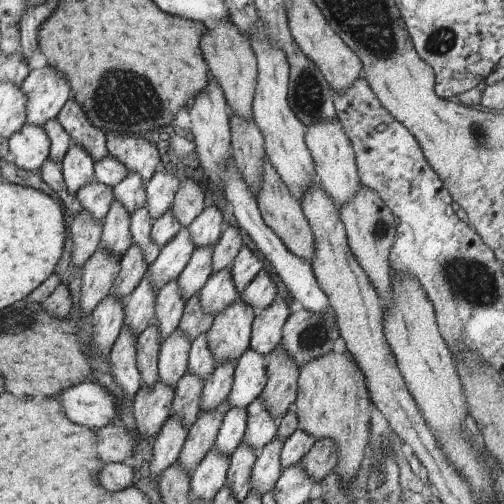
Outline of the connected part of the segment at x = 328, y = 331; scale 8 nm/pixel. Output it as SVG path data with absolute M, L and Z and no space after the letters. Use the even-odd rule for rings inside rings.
M304 308L286 320L280 345L301 368L310 360L332 351L339 337L338 322L332 308L328 308L328 312L310 312Z

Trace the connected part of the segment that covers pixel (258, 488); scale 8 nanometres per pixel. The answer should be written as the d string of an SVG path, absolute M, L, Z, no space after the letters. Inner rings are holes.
M274 438L258 452L256 464L250 472L251 490L264 495L275 487L280 478L282 464L280 464L280 452L284 446L284 440Z

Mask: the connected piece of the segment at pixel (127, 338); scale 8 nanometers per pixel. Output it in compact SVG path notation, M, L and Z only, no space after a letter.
M125 323L109 353L111 375L126 396L135 396L144 383L136 368L136 362L138 362L136 340L138 336L134 336L134 332Z

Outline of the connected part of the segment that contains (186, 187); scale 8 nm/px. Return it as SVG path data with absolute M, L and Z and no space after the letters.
M185 178L180 183L171 210L174 218L182 224L189 226L195 218L205 209L209 200L205 198L204 192L196 180Z

